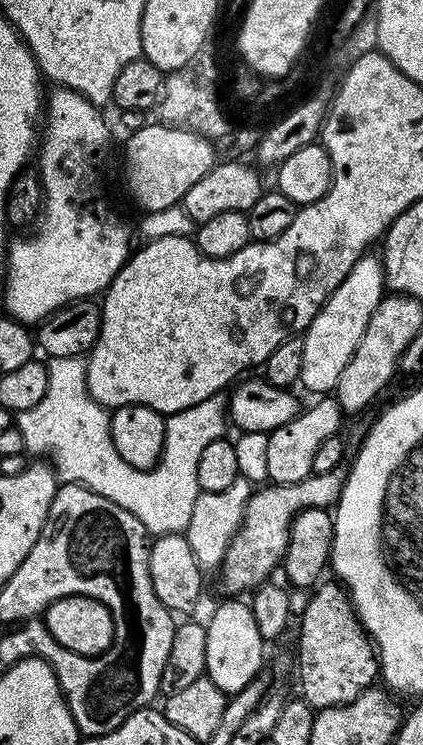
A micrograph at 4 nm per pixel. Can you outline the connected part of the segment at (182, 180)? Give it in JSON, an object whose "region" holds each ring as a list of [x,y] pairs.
{"region":[[[148,122],[142,130],[131,133],[127,137],[128,145],[124,148],[124,180],[128,183],[128,192],[132,195],[132,200],[140,208],[145,208],[148,214],[164,214],[167,208],[172,208],[181,203],[186,194],[186,190],[190,190],[190,186],[194,186],[194,182],[198,182],[198,178],[202,178],[202,174],[206,174],[211,170],[212,165],[217,163],[218,156],[212,147],[213,141],[200,136],[196,132],[192,132],[188,128],[169,127],[161,122]]]}

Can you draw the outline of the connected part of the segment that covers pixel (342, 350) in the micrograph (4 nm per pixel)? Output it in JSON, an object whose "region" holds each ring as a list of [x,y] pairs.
{"region":[[[365,254],[358,262],[354,262],[354,270],[346,274],[338,290],[330,294],[327,302],[320,307],[320,313],[312,319],[312,324],[303,333],[304,353],[299,383],[305,384],[312,392],[320,392],[316,394],[328,394],[335,389],[338,374],[346,370],[346,362],[350,362],[366,330],[366,322],[370,322],[370,314],[374,314],[378,302],[386,295],[381,257],[372,255]]]}

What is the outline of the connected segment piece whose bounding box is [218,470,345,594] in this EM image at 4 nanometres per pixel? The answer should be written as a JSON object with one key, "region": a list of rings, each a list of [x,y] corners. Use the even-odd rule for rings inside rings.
{"region":[[[337,470],[302,478],[302,482],[293,484],[269,483],[268,488],[257,487],[245,507],[244,518],[225,552],[224,560],[218,567],[220,584],[228,594],[251,593],[269,579],[272,571],[277,571],[283,561],[284,551],[288,549],[288,535],[292,529],[292,520],[303,508],[331,509],[340,498],[344,488],[345,473]]]}

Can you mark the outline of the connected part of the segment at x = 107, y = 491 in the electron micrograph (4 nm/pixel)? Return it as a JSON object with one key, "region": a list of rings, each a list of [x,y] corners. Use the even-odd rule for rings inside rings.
{"region":[[[79,356],[74,358],[51,358],[47,361],[48,377],[46,378],[46,394],[38,406],[19,413],[15,417],[14,427],[22,434],[24,447],[29,453],[37,452],[37,457],[47,458],[54,469],[56,479],[60,484],[83,484],[84,487],[102,494],[102,498],[110,498],[114,506],[122,506],[122,510],[130,510],[138,522],[153,537],[165,536],[171,532],[183,533],[190,516],[193,513],[195,499],[201,490],[198,486],[198,458],[210,442],[221,439],[225,435],[226,400],[223,395],[217,394],[209,400],[198,402],[198,406],[190,406],[164,421],[166,438],[164,452],[154,468],[147,472],[138,470],[126,462],[122,462],[122,454],[114,450],[114,442],[110,438],[110,422],[112,417],[109,409],[103,408],[88,393],[86,386],[85,361]]]}

